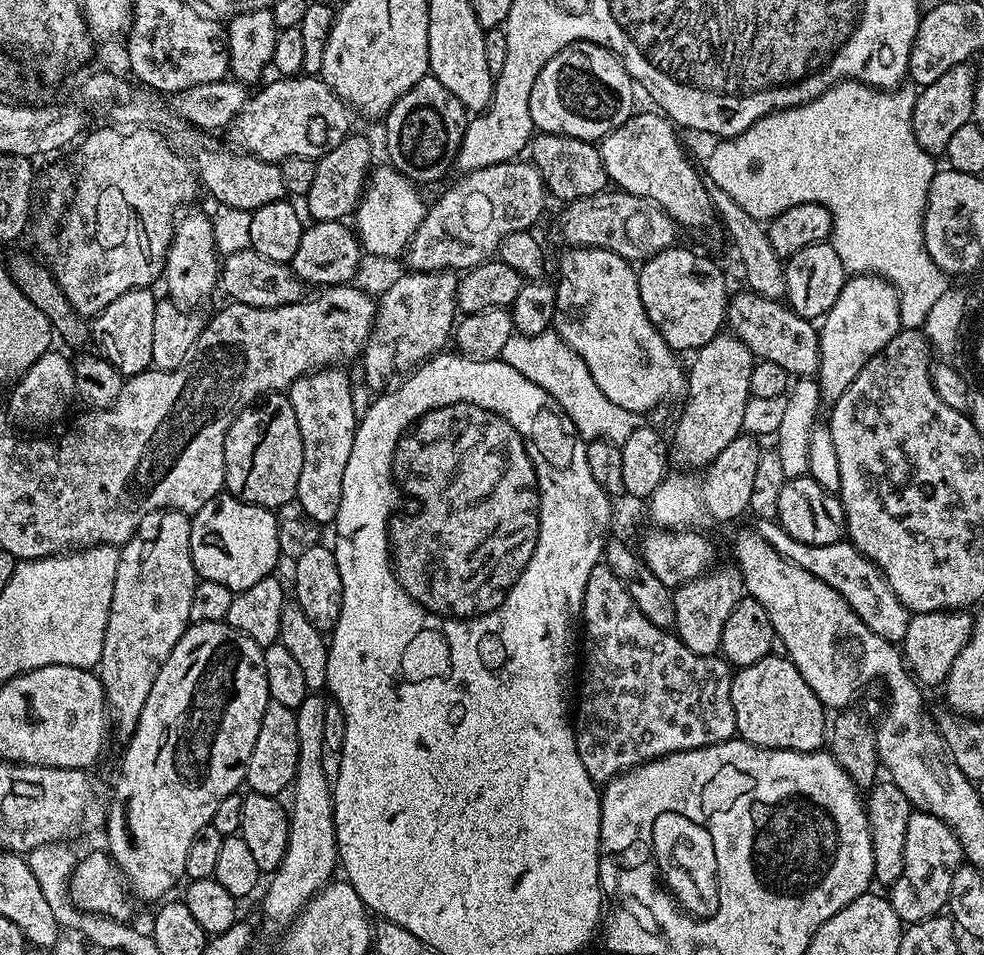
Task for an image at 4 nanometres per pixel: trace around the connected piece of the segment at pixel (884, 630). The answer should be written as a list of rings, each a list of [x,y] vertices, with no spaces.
[[[775,520],[759,521],[758,531],[764,541],[778,554],[782,554],[782,558],[794,562],[794,566],[802,566],[802,570],[810,570],[810,574],[822,578],[826,586],[836,590],[846,600],[850,610],[854,610],[854,614],[858,614],[858,618],[866,622],[866,626],[870,626],[878,638],[886,638],[895,645],[903,641],[910,615],[907,606],[898,599],[894,590],[890,590],[886,578],[874,566],[874,562],[870,562],[853,544],[841,542],[810,546],[806,542],[790,538],[790,534],[786,534],[786,530],[782,530],[782,526]]]

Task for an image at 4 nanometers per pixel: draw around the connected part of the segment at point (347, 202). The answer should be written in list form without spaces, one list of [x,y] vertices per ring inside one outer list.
[[[350,134],[334,150],[316,161],[314,182],[306,197],[308,212],[313,221],[334,222],[343,221],[355,213],[356,205],[360,203],[361,195],[368,183],[368,177],[373,171],[372,144],[364,136]]]

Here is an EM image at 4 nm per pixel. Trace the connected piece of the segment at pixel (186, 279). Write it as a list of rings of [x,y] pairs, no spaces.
[[[185,211],[175,221],[172,241],[167,254],[164,256],[162,280],[163,283],[168,283],[167,295],[171,299],[175,300],[182,308],[194,310],[212,291],[217,291],[218,253],[214,246],[214,230],[209,213],[207,211],[187,212]]]

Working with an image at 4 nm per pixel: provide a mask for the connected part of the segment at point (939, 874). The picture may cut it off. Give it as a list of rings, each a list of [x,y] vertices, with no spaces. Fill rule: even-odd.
[[[913,810],[906,826],[906,847],[902,850],[902,874],[898,882],[887,889],[888,900],[894,906],[894,914],[905,925],[917,924],[931,916],[939,916],[948,907],[950,882],[964,860],[960,839],[934,814]]]

